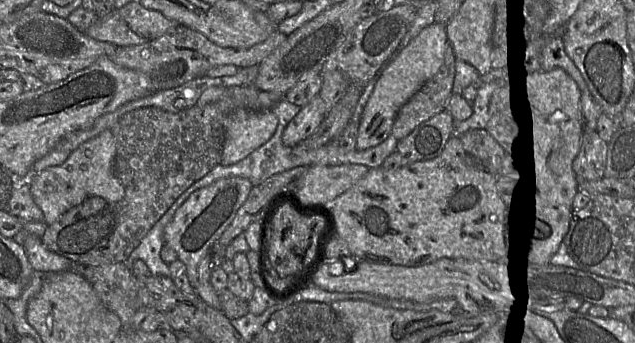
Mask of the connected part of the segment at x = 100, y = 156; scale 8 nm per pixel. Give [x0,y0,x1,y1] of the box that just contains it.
[29,130,125,225]

